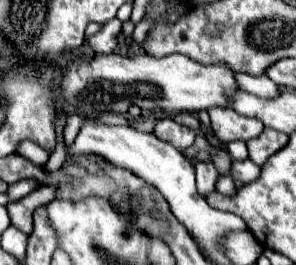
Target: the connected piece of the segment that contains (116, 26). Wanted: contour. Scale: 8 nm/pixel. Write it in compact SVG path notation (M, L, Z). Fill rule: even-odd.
M112 19L106 25L102 25L102 29L94 37L90 37L90 41L88 41L92 53L94 55L112 53L116 49L116 45L118 45L120 31L122 31L122 23L118 19Z

